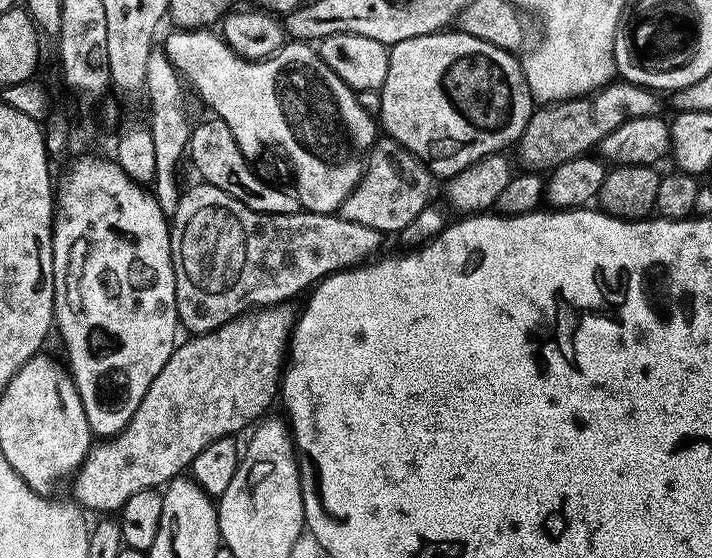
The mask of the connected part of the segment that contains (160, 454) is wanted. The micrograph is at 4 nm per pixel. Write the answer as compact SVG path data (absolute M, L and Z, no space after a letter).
M285 302L282 304L273 304L267 308L258 308L255 310L249 310L243 312L241 316L236 316L230 322L226 322L223 324L221 328L215 328L212 332L201 332L199 334L192 334L189 335L187 338L188 341L177 343L177 346L174 351L170 354L170 358L166 362L166 366L160 373L158 374L158 378L154 378L154 382L150 382L150 390L146 390L146 398L142 398L142 402L138 406L138 410L134 414L134 418L130 418L130 422L123 428L122 431L119 432L117 436L113 436L111 438L104 438L101 439L99 442L93 443L92 448L88 451L88 456L83 462L80 464L80 469L74 473L74 479L71 481L72 484L72 492L76 497L74 497L75 503L79 505L81 509L89 510L88 508L93 508L94 511L100 512L98 514L116 514L119 513L120 510L123 508L125 502L130 498L134 498L134 494L138 494L142 490L146 490L147 488L154 488L159 489L161 486L167 486L172 483L173 480L177 479L181 474L187 473L189 469L191 469L192 463L194 462L194 458L198 458L198 454L202 454L202 450L206 450L206 446L210 446L210 442L218 442L218 438L222 438L223 436L231 436L235 437L237 435L236 432L240 432L243 430L244 427L247 429L249 426L255 425L257 421L261 419L265 415L264 412L267 410L268 407L272 404L272 399L277 399L278 396L278 389L280 386L280 381L282 379L282 373L284 370L284 366L286 363L286 357L288 354L288 342L292 339L292 329L296 327L296 317L298 315L297 309L294 307L291 308L293 305L291 303Z

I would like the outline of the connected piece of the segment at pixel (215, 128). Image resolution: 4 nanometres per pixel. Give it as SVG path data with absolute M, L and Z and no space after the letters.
M207 118L200 125L196 124L191 129L188 140L186 156L192 159L196 172L201 181L206 184L218 186L218 190L226 190L238 202L250 206L255 212L299 212L301 211L300 200L295 191L284 188L275 188L267 184L254 169L251 168L249 157L242 154L234 134L230 134L230 126L226 122L215 118Z

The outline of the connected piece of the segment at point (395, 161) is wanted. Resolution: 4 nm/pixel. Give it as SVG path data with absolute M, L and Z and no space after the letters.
M377 139L372 151L367 153L364 177L340 207L339 215L350 222L362 222L362 226L374 226L374 230L385 234L398 234L433 199L432 180L434 176L428 167L397 140Z

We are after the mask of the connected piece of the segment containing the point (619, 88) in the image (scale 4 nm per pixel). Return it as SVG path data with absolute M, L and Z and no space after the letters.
M620 78L586 96L575 96L573 100L537 107L518 141L520 160L524 163L521 165L528 170L551 170L562 162L570 162L570 158L591 153L602 142L602 138L606 138L610 130L622 126L622 122L630 122L630 118L657 115L656 96L653 89L630 84Z

